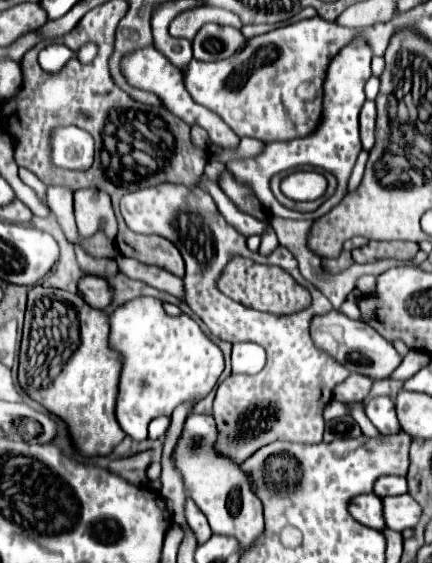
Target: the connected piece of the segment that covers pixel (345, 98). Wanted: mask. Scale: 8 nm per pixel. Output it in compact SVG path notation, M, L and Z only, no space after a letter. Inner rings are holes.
M356 36L330 62L328 76L324 82L324 114L322 114L322 122L320 122L318 130L314 134L310 134L308 138L288 140L288 142L270 142L270 144L266 144L266 148L260 156L248 158L248 160L234 160L228 164L228 170L242 184L248 184L256 192L258 200L262 202L262 206L268 214L282 216L282 218L296 218L296 220L316 220L316 218L324 216L326 212L330 212L346 194L350 172L354 168L354 162L356 162L360 150L362 150L360 136L358 136L358 114L360 114L360 108L366 100L364 84L372 76L370 60L372 60L372 48L368 46L368 42L364 42L362 36ZM304 164L314 166L314 168L322 168L322 170L334 174L338 180L338 190L334 194L334 200L332 198L326 200L326 204L322 204L316 212L310 212L310 214L302 214L302 212L282 206L280 202L276 202L276 198L270 190L270 178L274 174L284 172L284 170L292 170L292 168L298 168Z

